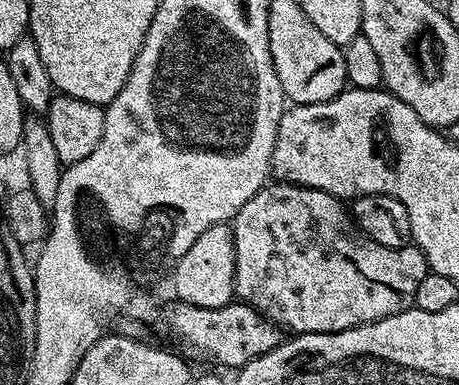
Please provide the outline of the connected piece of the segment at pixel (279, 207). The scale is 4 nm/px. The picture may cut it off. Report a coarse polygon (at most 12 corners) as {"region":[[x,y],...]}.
{"region":[[267,182],[232,221],[235,296],[287,332],[414,307],[413,245]]}

